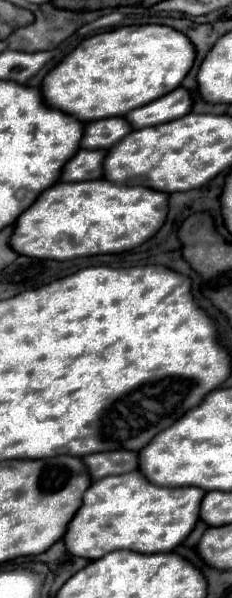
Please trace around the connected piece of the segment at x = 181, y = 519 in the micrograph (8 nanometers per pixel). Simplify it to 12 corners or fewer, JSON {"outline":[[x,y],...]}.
{"outline":[[140,471],[98,479],[66,549],[172,551],[206,491]]}

